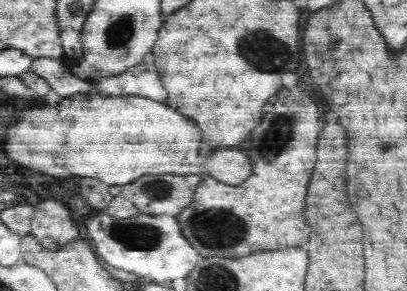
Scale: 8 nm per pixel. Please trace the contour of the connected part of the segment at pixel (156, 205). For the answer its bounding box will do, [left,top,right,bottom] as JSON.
[121,173,202,215]

